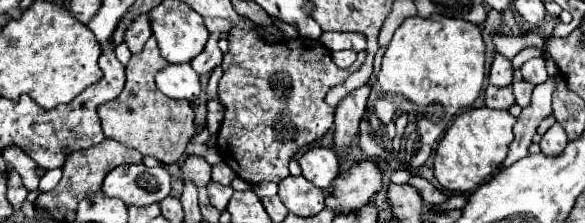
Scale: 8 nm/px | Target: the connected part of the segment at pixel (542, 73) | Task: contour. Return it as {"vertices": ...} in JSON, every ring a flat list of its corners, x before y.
{"vertices":[[535,57,535,59,529,59,527,63,523,63,521,67,521,73,527,81,539,85,539,83,545,83,549,79,547,75,547,69,545,69,545,57]]}

